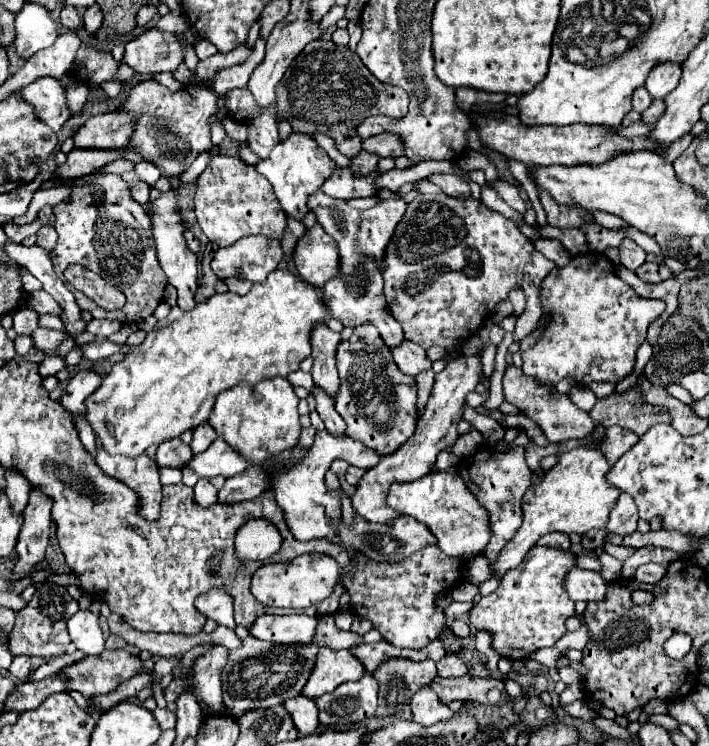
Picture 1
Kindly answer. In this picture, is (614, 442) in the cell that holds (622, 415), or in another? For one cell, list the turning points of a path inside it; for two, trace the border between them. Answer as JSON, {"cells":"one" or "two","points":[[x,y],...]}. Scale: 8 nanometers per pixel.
{"cells":"two","points":[[606,429],[612,426],[621,426],[626,430],[635,432],[640,437]]}

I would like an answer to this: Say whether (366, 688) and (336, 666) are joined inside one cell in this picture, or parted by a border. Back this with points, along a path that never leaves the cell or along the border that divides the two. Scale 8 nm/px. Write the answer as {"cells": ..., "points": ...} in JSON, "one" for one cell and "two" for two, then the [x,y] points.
{"cells":"two","points":[[314,699],[323,696],[327,693],[335,692],[335,689],[339,688],[340,684],[361,680],[362,676],[367,671]]}

